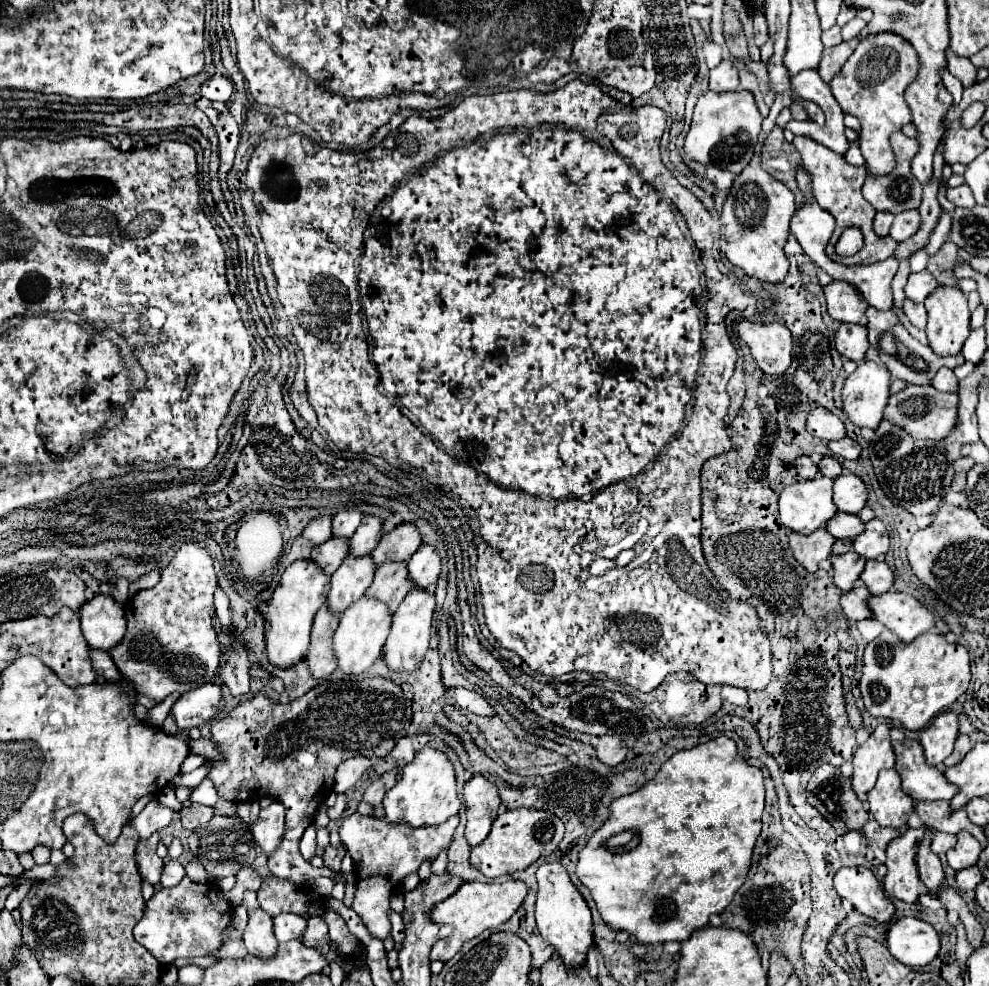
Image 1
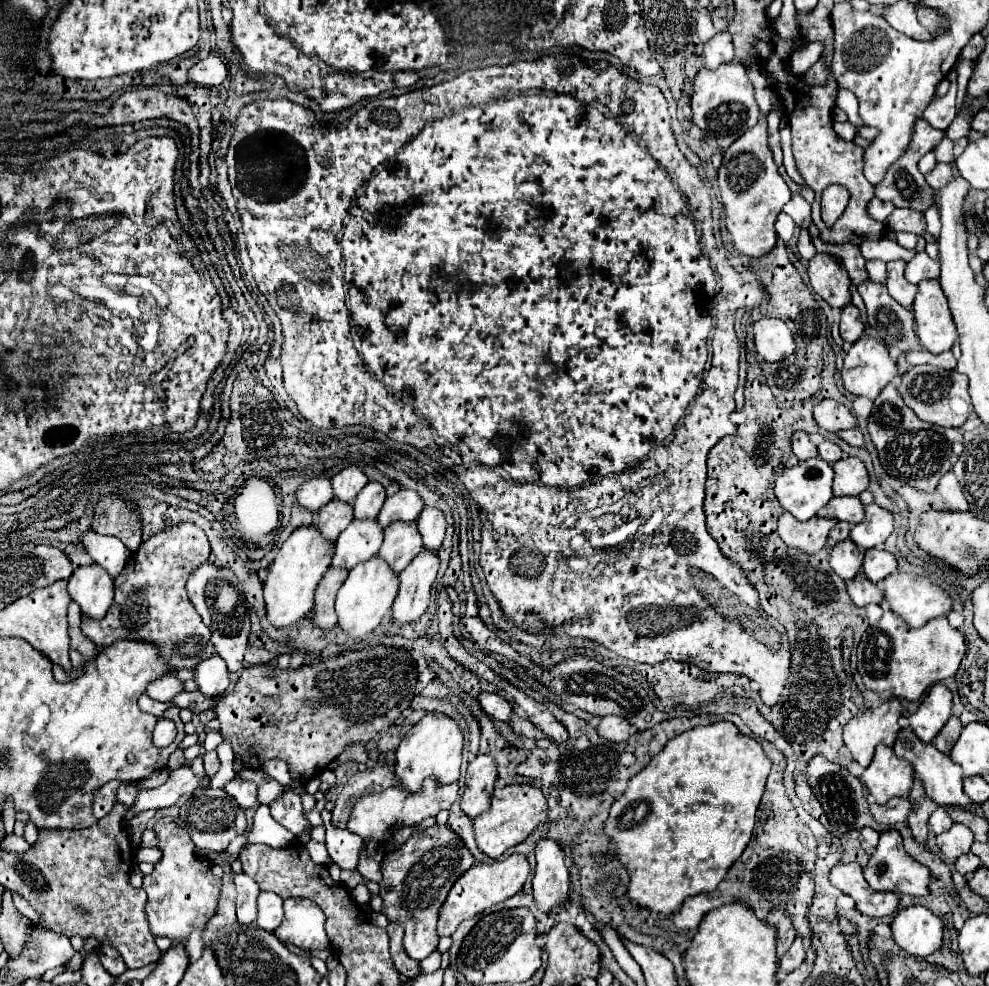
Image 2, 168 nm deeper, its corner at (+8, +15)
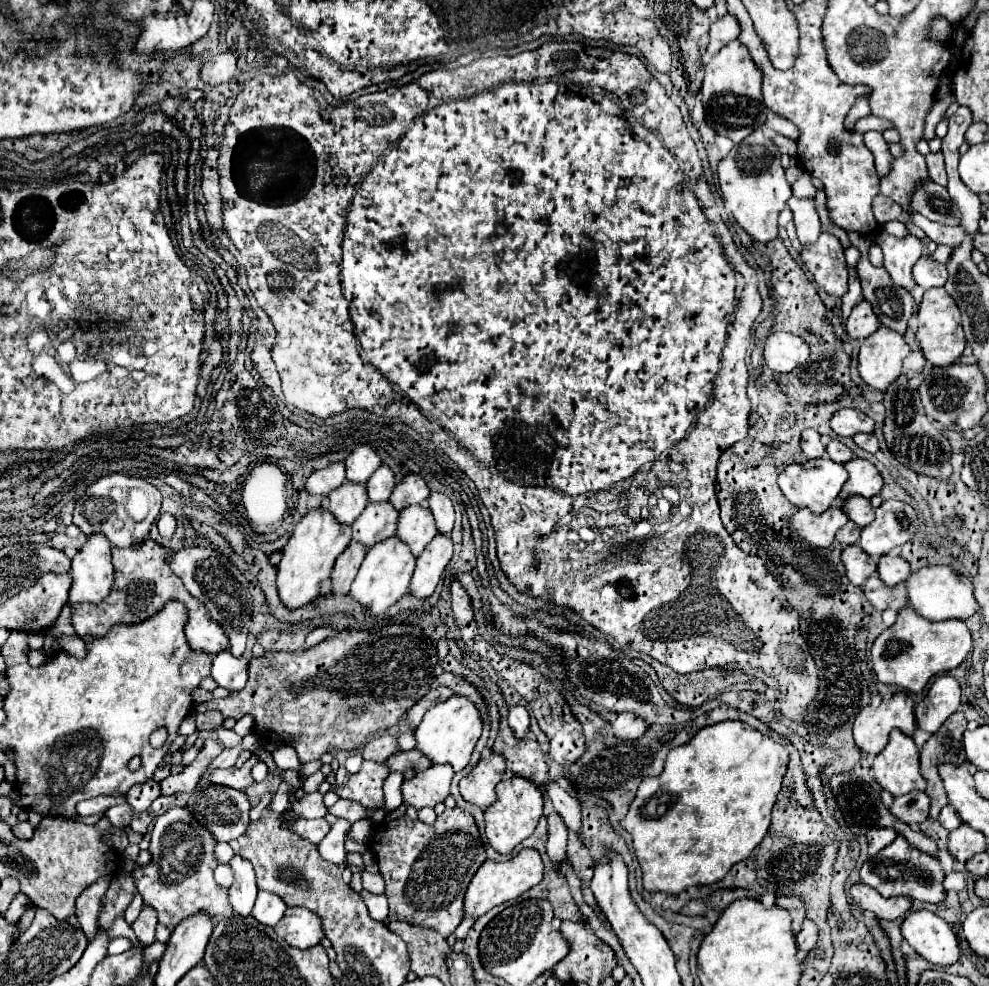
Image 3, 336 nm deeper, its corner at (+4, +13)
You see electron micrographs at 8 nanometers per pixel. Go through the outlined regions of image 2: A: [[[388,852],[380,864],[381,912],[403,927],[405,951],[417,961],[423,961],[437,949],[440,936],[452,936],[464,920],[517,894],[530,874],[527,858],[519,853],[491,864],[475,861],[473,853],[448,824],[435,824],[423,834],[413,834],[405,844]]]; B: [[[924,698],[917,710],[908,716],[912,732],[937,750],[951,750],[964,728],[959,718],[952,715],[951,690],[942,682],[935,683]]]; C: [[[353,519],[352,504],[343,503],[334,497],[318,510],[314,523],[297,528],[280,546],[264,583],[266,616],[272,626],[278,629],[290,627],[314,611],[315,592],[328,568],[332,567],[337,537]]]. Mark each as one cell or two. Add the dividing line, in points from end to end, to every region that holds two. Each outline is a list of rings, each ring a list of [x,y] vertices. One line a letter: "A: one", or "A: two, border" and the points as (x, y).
A: two, border (475, 861), (454, 882), (439, 908), (436, 925), (439, 937)
B: two, border (951, 714), (940, 729), (929, 742)
C: two, border (314, 523), (313, 525), (325, 538), (331, 539), (334, 542)

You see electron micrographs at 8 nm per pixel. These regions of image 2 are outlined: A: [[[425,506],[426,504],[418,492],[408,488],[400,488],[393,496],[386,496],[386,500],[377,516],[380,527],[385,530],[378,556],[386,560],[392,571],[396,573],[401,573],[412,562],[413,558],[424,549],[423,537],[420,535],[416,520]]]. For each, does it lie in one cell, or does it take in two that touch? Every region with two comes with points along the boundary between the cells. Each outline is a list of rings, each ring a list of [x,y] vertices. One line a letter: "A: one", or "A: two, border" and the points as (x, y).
A: two, border (415, 521), (404, 522), (396, 520), (384, 528)

